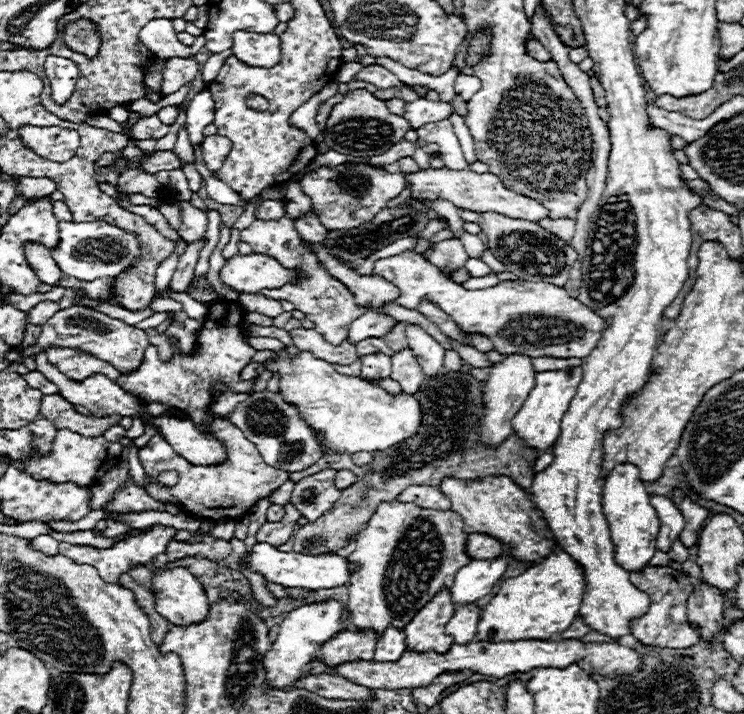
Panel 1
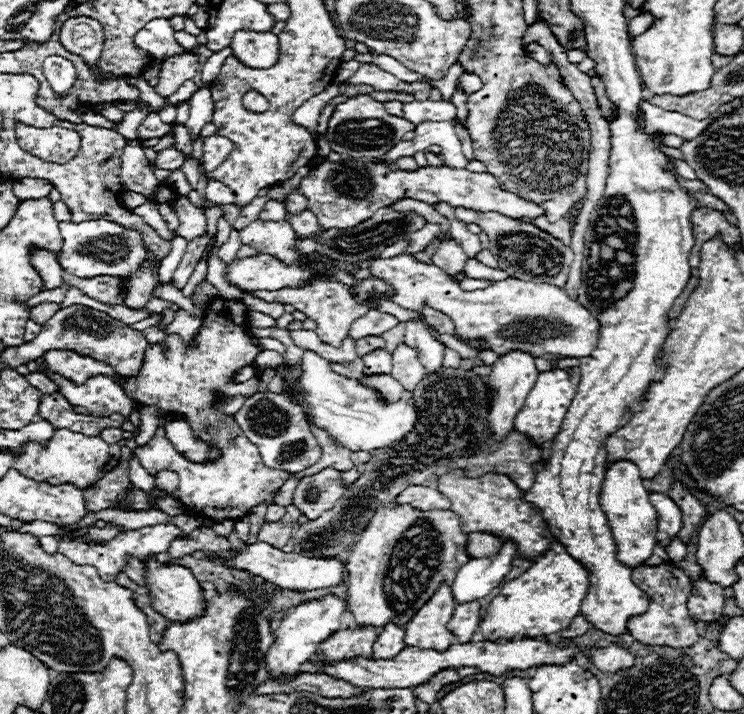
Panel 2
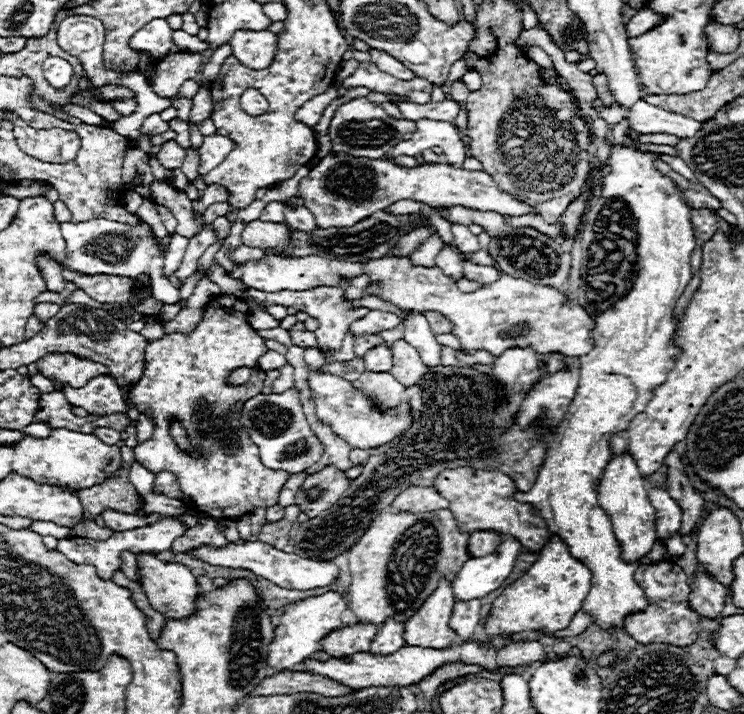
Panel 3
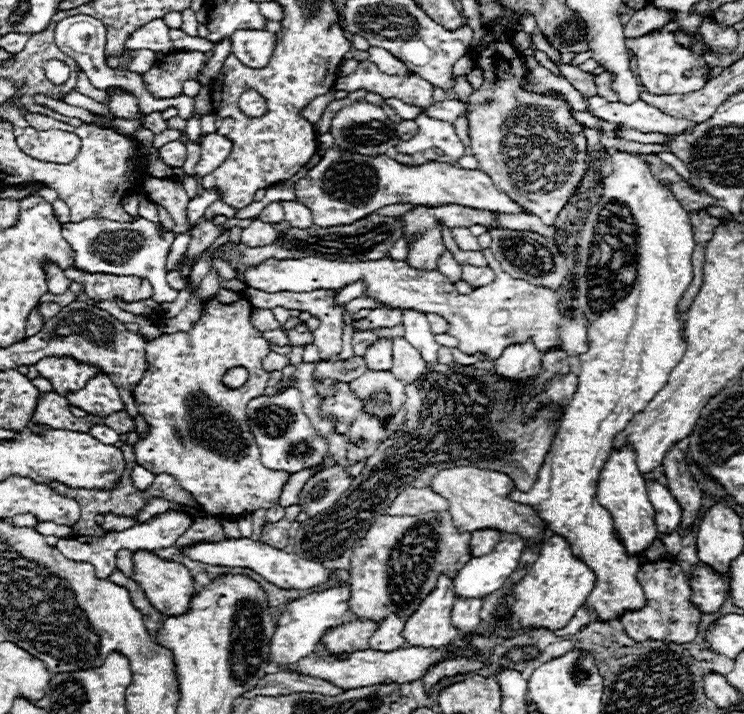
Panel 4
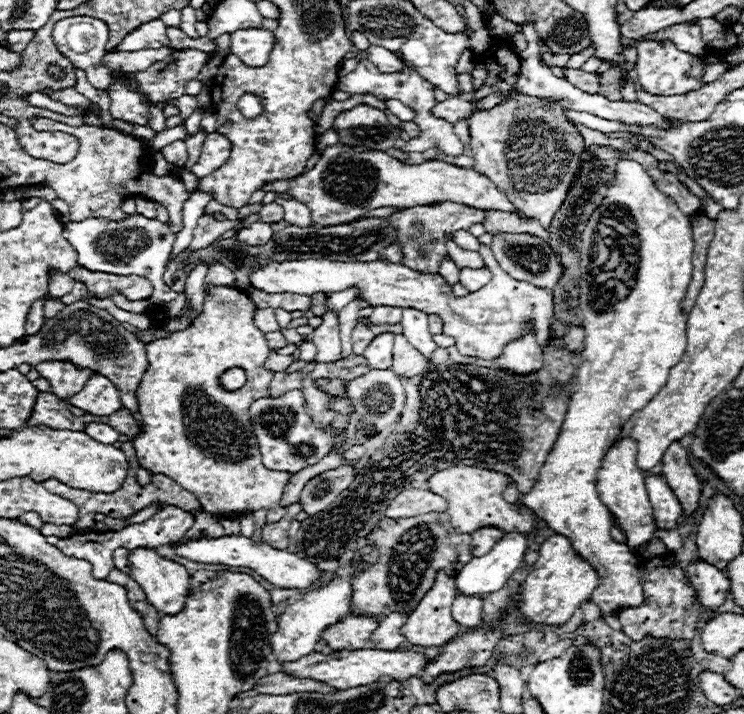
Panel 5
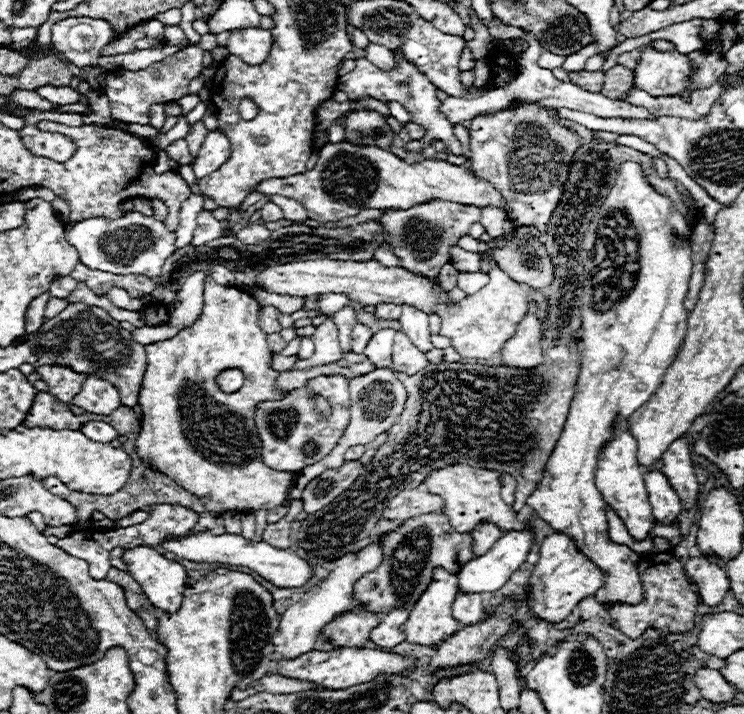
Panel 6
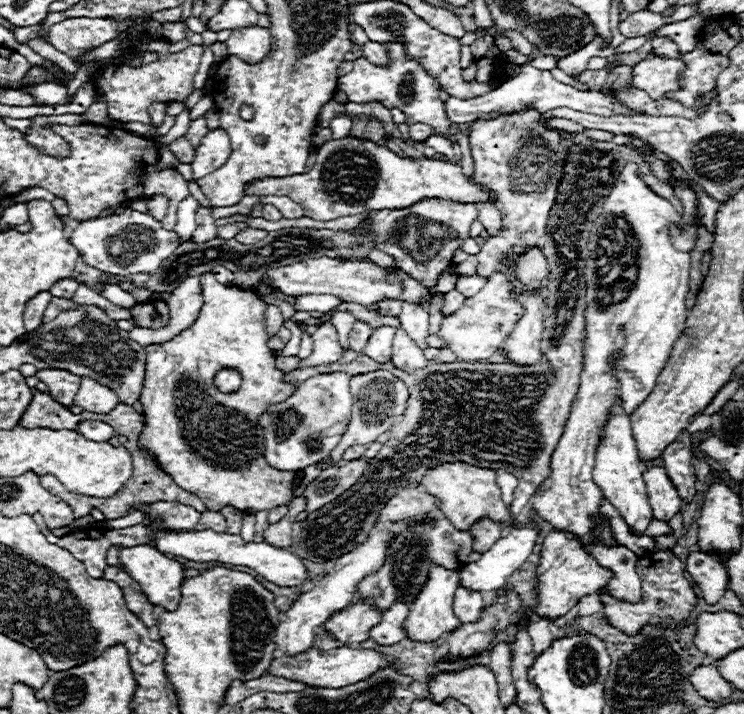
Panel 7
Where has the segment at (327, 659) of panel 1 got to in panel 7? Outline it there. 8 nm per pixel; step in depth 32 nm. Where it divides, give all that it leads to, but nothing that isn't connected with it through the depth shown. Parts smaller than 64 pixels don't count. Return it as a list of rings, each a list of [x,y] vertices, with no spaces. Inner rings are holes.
[[[358,602],[334,614],[324,628],[340,646],[358,646],[368,640],[370,630],[380,622],[380,614],[368,602]]]

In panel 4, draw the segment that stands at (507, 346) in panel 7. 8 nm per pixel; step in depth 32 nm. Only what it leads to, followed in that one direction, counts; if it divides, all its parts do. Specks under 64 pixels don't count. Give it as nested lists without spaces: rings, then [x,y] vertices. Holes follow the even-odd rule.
[[[532,342],[514,344],[508,346],[494,364],[494,372],[500,378],[510,382],[524,382],[542,372],[542,354],[534,348]]]

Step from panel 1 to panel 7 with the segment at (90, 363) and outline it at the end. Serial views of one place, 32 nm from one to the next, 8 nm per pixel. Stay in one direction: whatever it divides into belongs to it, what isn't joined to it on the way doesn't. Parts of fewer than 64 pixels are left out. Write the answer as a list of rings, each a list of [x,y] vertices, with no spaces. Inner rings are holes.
[[[42,368],[36,372],[36,376],[48,386],[48,394],[54,394],[58,402],[62,402],[68,408],[74,404],[72,398],[80,390],[80,380],[82,380],[80,376],[68,370],[58,370],[58,368]]]

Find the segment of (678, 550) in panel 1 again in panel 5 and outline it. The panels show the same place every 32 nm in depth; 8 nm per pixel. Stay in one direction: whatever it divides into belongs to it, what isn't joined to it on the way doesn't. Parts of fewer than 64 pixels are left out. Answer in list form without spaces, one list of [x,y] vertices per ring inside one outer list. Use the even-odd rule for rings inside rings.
[[[656,530],[656,538],[666,542],[670,554],[676,554],[682,548],[682,536],[678,534],[678,530]]]

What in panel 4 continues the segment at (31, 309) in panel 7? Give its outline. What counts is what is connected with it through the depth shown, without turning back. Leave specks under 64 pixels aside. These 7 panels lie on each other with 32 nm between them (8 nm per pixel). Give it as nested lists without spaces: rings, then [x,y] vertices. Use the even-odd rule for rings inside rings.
[[[32,310],[32,314],[28,316],[28,322],[26,322],[26,338],[34,336],[34,334],[42,328],[42,324],[44,324],[44,320],[42,320],[42,316],[38,314],[38,310]]]

